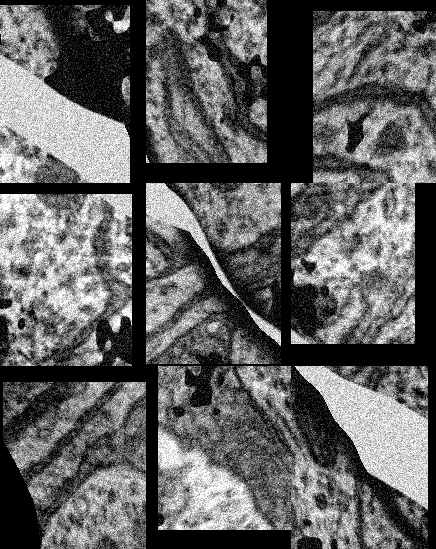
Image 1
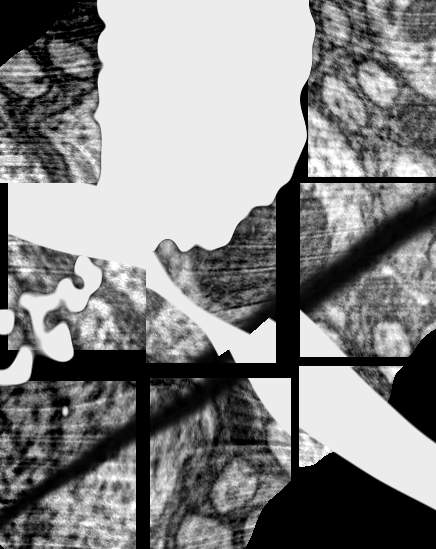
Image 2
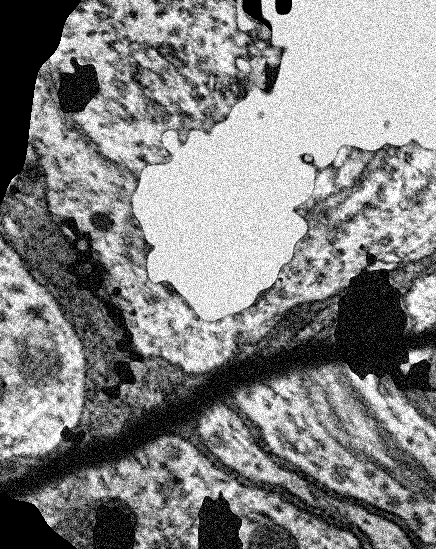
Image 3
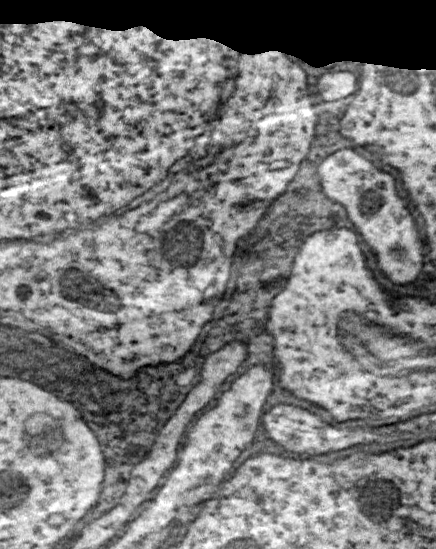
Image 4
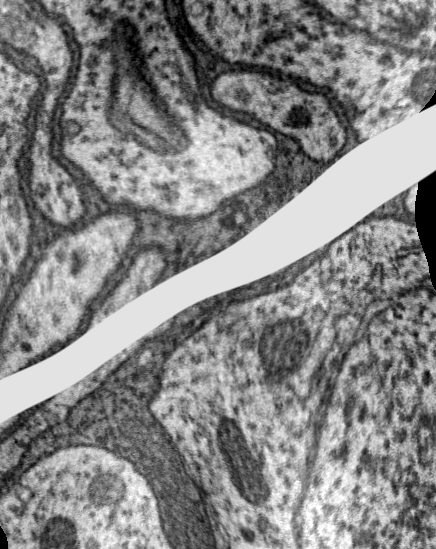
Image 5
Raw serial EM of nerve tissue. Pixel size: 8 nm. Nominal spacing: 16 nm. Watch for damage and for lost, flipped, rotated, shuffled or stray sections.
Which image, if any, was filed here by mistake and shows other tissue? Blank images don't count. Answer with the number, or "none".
2

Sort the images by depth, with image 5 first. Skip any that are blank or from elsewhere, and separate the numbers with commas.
5, 1, 4, 3

